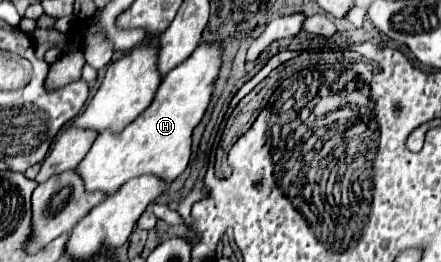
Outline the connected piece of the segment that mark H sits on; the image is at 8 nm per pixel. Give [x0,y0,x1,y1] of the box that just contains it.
[76,41,224,195]

